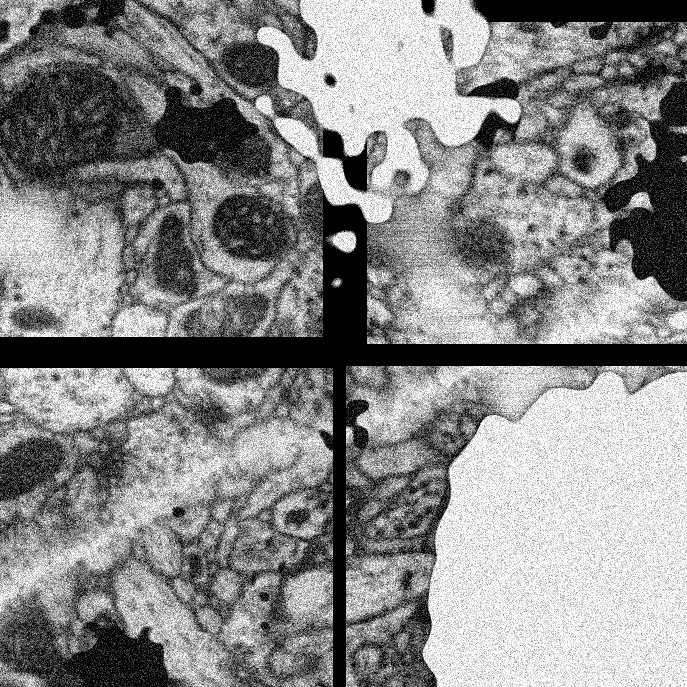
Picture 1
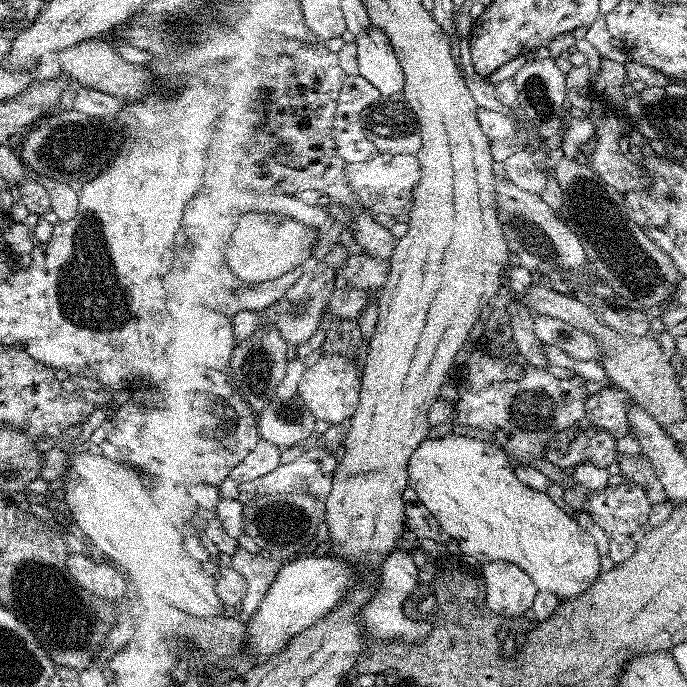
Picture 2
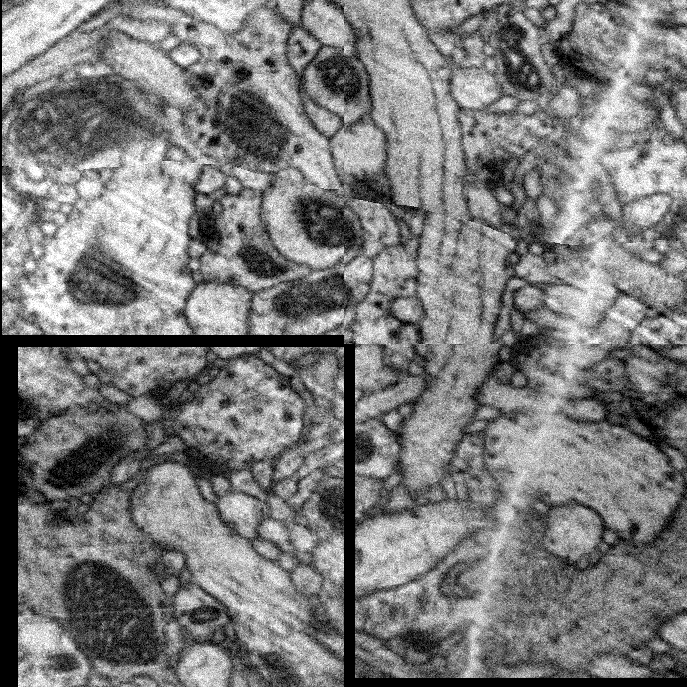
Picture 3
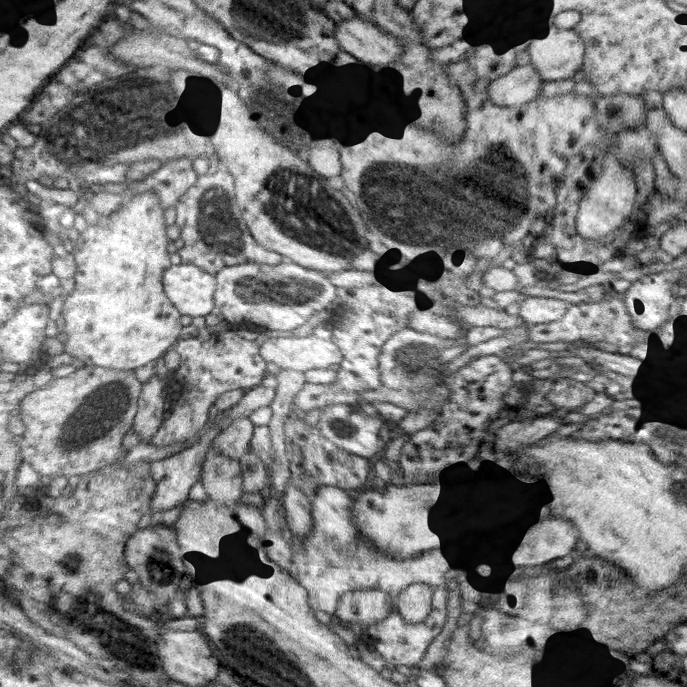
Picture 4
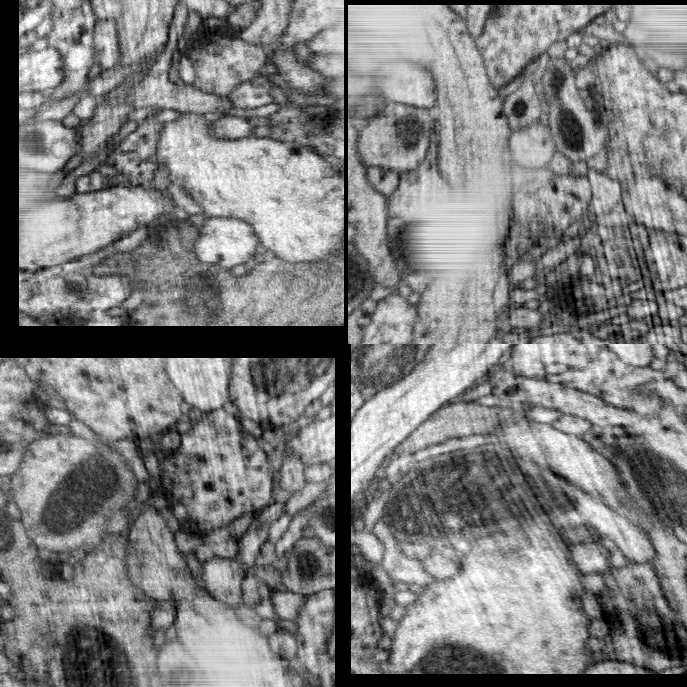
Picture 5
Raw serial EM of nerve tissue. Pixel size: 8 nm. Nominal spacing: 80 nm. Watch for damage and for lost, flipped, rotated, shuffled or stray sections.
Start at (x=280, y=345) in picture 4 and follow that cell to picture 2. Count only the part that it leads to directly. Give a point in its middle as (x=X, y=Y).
(x=335, y=391)

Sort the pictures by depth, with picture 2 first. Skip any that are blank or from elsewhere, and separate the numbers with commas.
2, 3, 5, 1, 4

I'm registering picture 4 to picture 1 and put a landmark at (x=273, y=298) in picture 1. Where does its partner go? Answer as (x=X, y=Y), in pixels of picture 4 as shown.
(x=337, y=284)

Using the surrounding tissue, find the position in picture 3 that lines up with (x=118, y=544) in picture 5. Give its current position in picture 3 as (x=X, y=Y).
(x=134, y=491)

